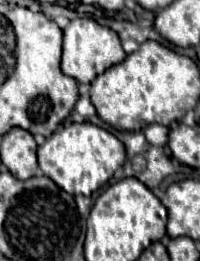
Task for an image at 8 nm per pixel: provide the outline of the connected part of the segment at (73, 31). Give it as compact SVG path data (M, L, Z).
M75 18L69 22L69 26L63 30L63 60L61 60L61 72L75 78L81 84L89 84L95 80L95 76L103 74L107 68L123 62L125 52L121 48L119 36L97 24L91 18Z

